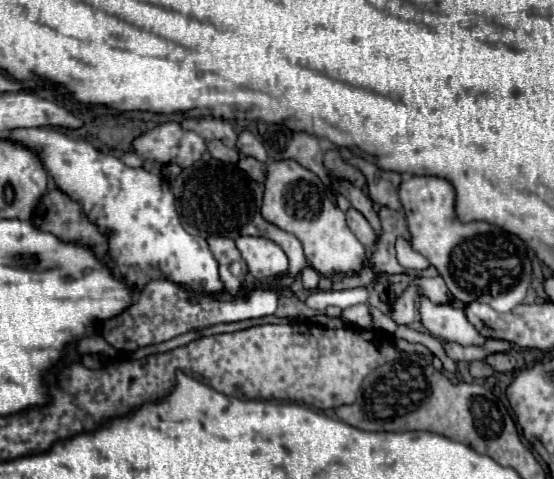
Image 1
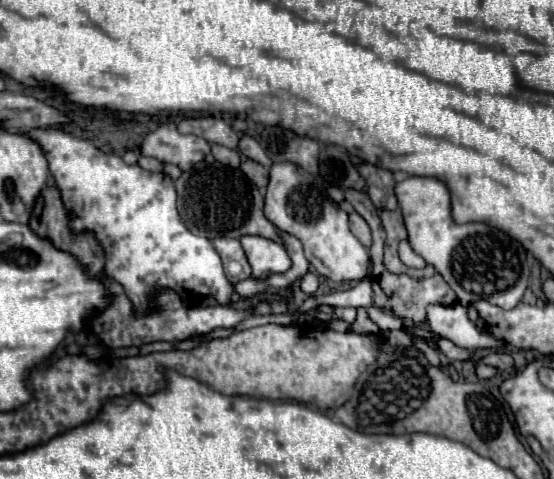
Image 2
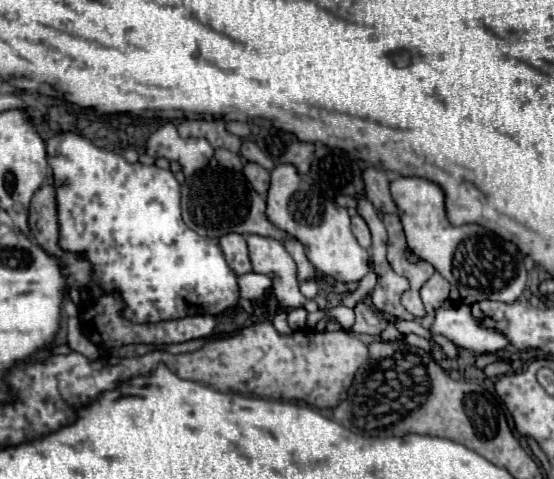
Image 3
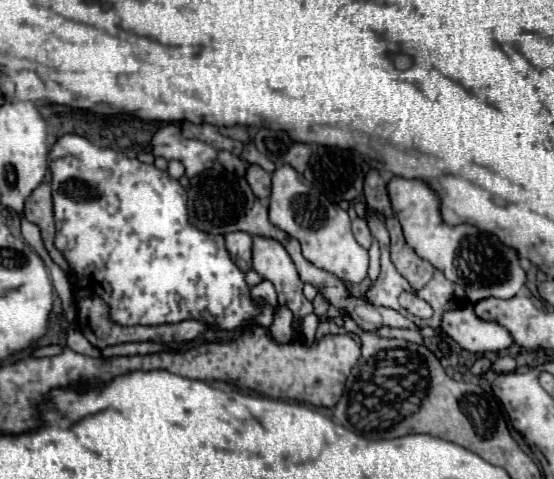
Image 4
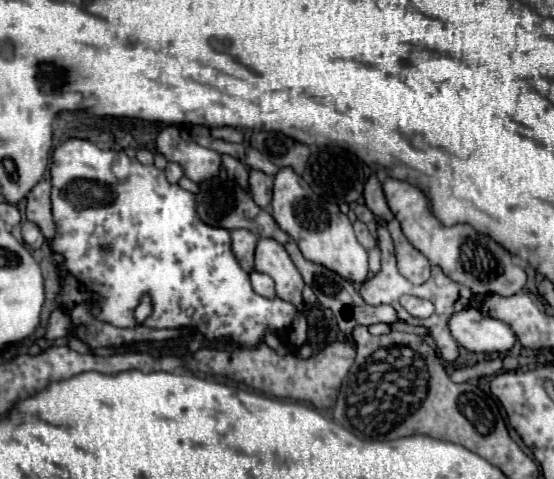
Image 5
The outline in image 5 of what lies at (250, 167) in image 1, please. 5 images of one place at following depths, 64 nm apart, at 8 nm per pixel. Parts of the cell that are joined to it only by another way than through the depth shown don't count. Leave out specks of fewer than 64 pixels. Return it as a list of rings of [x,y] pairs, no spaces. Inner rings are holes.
[[[250,170],[250,192],[260,208],[268,208],[272,202],[272,176]]]

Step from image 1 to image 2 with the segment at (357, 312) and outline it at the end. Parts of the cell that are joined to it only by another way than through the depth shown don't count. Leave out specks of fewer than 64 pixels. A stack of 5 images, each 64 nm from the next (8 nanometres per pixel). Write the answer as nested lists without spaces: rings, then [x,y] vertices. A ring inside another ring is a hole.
[[[337,307],[334,309],[334,317],[352,325],[356,319],[357,310],[350,307]]]

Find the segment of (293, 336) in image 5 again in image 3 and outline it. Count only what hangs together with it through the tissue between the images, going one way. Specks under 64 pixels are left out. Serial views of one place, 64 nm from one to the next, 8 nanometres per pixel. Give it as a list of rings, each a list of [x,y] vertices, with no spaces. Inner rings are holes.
[[[246,236],[246,240],[254,272],[272,278],[272,290],[278,302],[292,310],[304,308],[306,312],[316,312],[316,302],[300,292],[296,264],[286,248],[278,240],[266,236]]]

